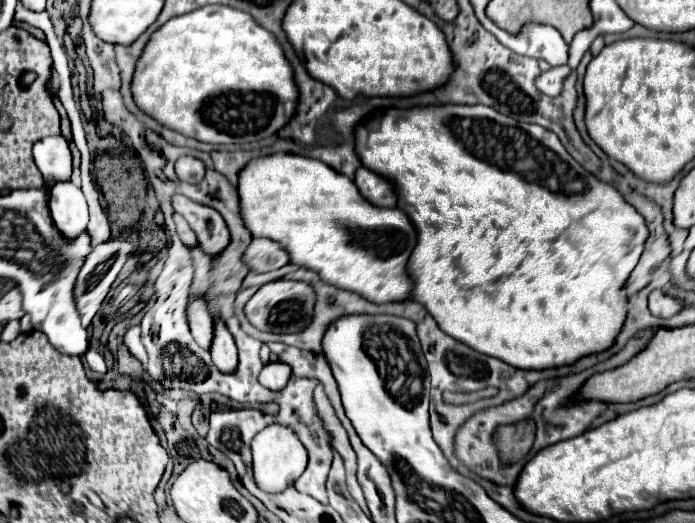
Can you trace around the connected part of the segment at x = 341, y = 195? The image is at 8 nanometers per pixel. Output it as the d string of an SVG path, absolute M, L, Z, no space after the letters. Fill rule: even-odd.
M272 154L254 158L240 176L238 196L242 206L242 216L246 228L250 228L254 238L274 238L286 252L290 252L290 262L302 268L310 268L342 290L358 292L374 304L386 302L406 302L414 288L412 278L406 272L408 258L416 246L416 230L400 208L378 208L362 198L352 178L334 172L330 166L314 158L304 158L296 154Z

